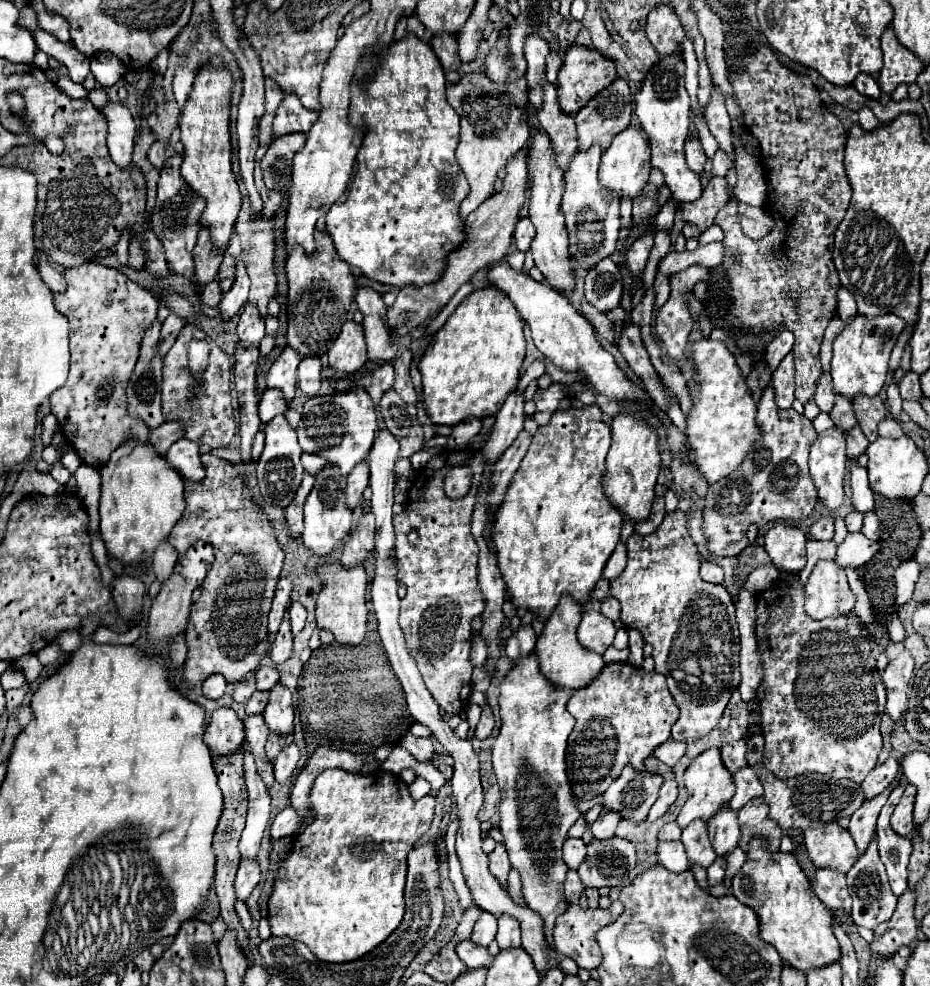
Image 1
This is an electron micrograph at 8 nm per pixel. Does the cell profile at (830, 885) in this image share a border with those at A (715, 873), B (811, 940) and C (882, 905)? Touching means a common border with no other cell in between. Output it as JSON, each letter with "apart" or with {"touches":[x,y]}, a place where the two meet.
{"A":"apart","B":{"touches":[820,899]},"C":{"touches":[849,894]}}

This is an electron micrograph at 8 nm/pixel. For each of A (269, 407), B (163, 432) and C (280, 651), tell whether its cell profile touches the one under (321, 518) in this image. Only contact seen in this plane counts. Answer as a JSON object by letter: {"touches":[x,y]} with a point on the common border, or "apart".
{"A":"apart","B":"apart","C":"apart"}

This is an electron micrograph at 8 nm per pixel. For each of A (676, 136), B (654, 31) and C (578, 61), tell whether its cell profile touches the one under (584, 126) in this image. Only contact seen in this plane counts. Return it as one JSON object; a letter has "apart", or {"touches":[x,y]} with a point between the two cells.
{"A":{"touches":[633,105]},"B":"apart","C":{"touches":[596,94]}}

